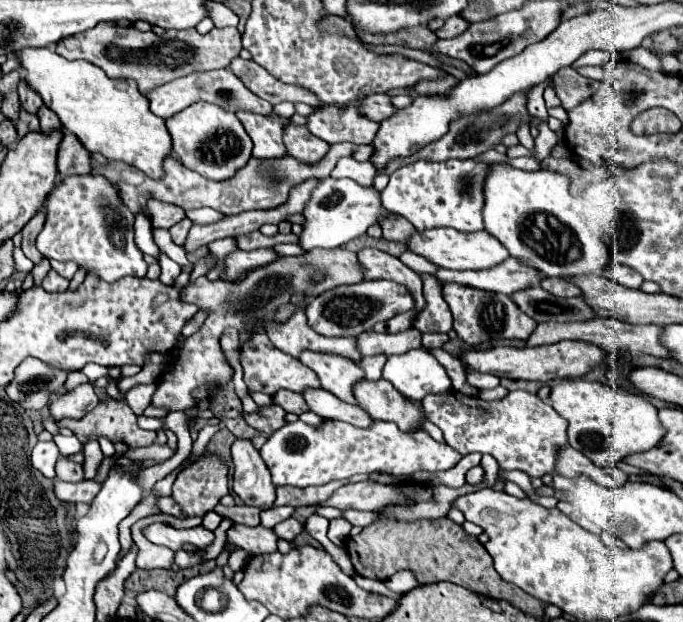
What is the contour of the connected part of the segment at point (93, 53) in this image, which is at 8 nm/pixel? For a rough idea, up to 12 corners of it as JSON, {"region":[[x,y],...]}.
{"region":[[100,23],[56,53],[152,89],[224,69],[236,27],[164,35]]}

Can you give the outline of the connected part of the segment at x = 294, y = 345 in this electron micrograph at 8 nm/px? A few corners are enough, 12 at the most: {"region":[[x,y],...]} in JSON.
{"region":[[298,309],[268,323],[268,339],[284,353],[332,351],[360,361],[354,339],[316,333]]}

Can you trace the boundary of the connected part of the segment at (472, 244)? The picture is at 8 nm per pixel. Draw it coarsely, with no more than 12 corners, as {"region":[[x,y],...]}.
{"region":[[488,231],[414,233],[408,249],[456,271],[510,257]]}

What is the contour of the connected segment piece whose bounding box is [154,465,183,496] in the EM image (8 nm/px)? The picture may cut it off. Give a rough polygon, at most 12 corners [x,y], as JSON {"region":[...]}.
{"region":[[182,465],[154,485],[162,496],[171,496],[172,485]]}

